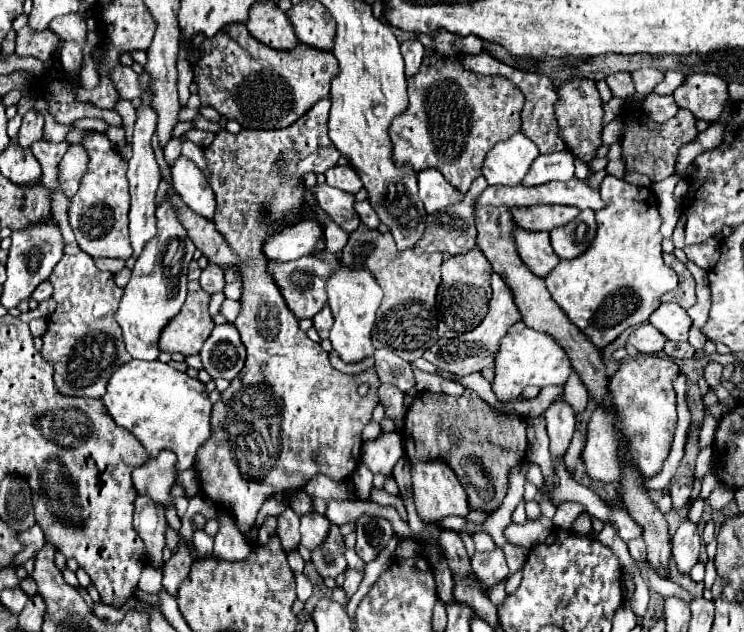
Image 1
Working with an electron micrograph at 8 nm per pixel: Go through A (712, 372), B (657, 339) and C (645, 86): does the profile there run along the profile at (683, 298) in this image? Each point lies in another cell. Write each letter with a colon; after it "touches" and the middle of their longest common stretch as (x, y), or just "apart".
A: apart
B: apart
C: apart

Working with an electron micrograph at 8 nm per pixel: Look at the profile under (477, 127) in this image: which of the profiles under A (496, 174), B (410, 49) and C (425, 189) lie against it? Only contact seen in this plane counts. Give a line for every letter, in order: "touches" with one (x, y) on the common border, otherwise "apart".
A: touches (494, 146)
B: touches (419, 66)
C: touches (444, 178)

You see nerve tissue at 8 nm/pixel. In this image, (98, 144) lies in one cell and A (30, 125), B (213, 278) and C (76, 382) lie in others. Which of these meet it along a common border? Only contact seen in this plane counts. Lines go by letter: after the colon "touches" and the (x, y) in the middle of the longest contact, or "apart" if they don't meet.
A: apart
B: apart
C: touches (75, 236)

